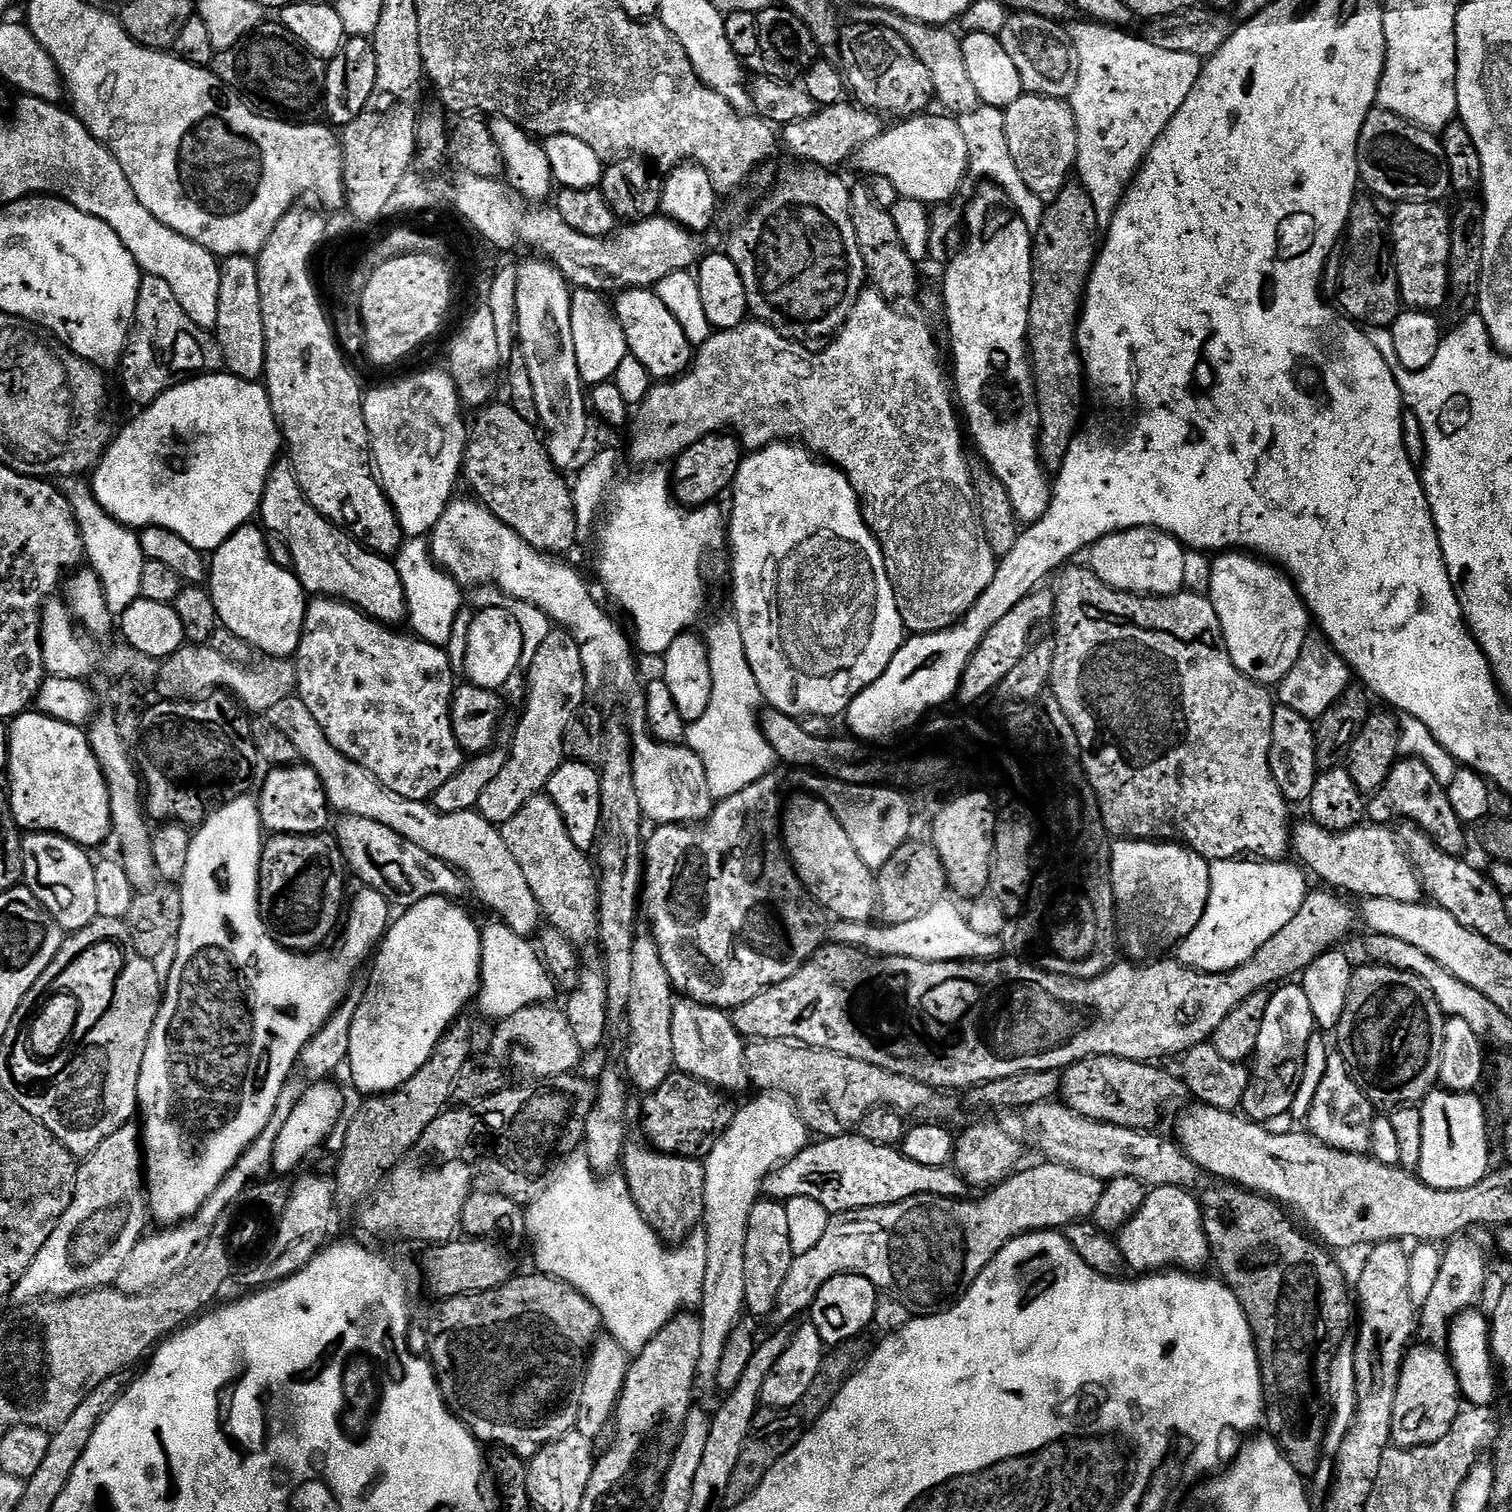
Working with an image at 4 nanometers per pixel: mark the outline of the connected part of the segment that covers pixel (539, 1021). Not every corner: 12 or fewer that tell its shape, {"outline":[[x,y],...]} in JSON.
{"outline":[[531,1004],[499,1021],[524,1078],[566,1076],[582,1059],[559,1007]]}

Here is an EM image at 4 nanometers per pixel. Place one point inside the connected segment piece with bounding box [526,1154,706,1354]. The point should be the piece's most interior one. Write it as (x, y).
(586, 1231)

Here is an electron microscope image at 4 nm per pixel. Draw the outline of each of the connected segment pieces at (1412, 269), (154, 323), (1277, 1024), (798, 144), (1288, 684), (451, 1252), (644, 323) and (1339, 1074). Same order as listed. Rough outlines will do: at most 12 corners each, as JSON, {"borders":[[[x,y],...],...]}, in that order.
{"borders":[[[1440,202],[1390,216],[1400,299],[1435,313],[1450,300],[1452,216]],[[141,275],[118,361],[147,406],[205,371],[210,336],[174,290]],[[1299,983],[1269,995],[1243,1115],[1291,1112],[1316,1019]],[[855,103],[783,125],[797,161],[829,170],[882,131]],[[1319,630],[1278,685],[1281,705],[1320,720],[1354,680]],[[488,1238],[429,1247],[424,1284],[440,1302],[500,1288],[509,1253]],[[651,287],[617,291],[629,353],[663,382],[694,346]],[[1344,1055],[1328,1057],[1307,1131],[1367,1153],[1378,1115]]]}

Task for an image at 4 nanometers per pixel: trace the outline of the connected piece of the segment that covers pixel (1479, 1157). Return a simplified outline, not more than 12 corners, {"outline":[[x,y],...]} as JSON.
{"outline":[[1475,1091],[1422,1102],[1426,1186],[1488,1175],[1488,1116]]}

